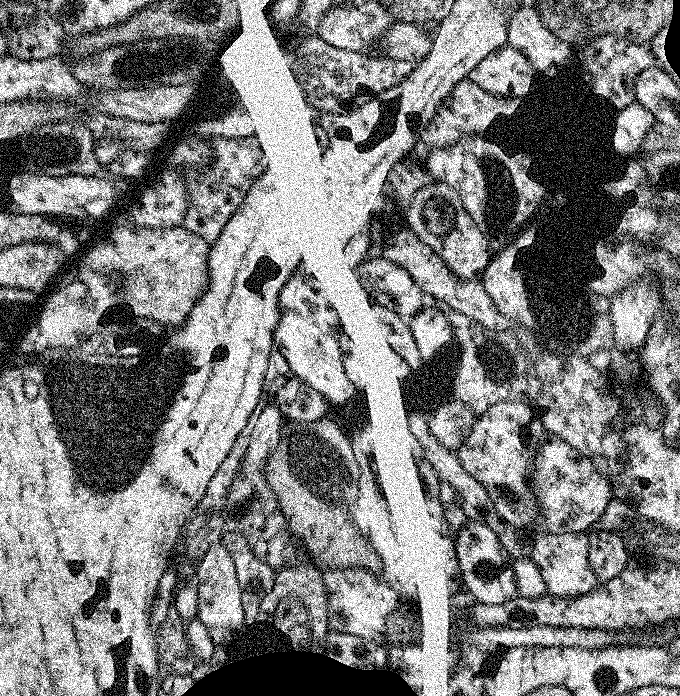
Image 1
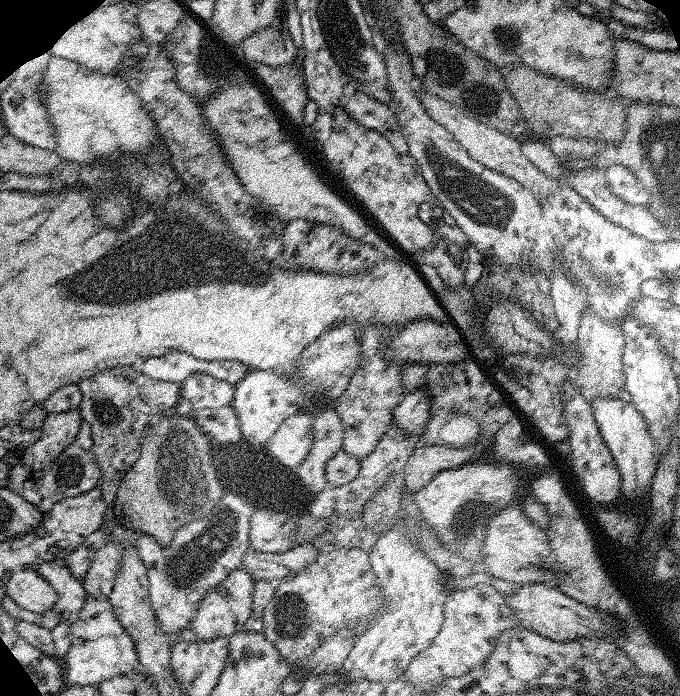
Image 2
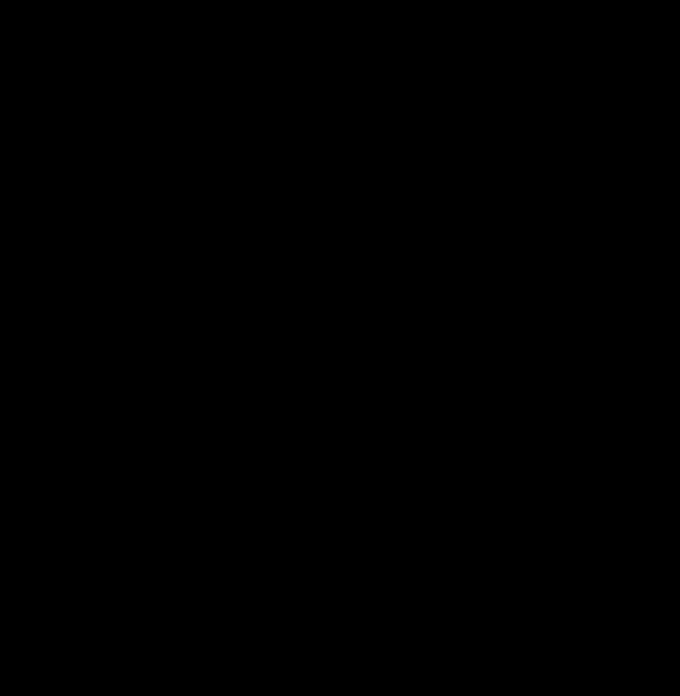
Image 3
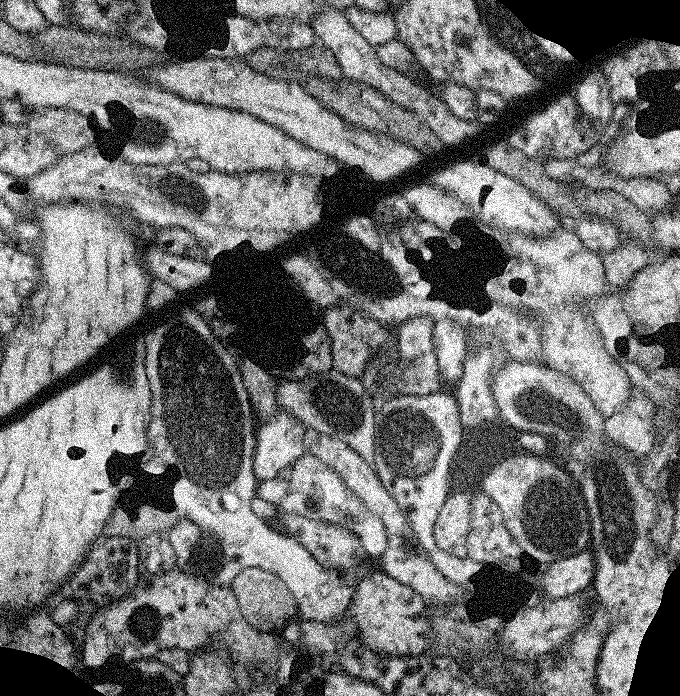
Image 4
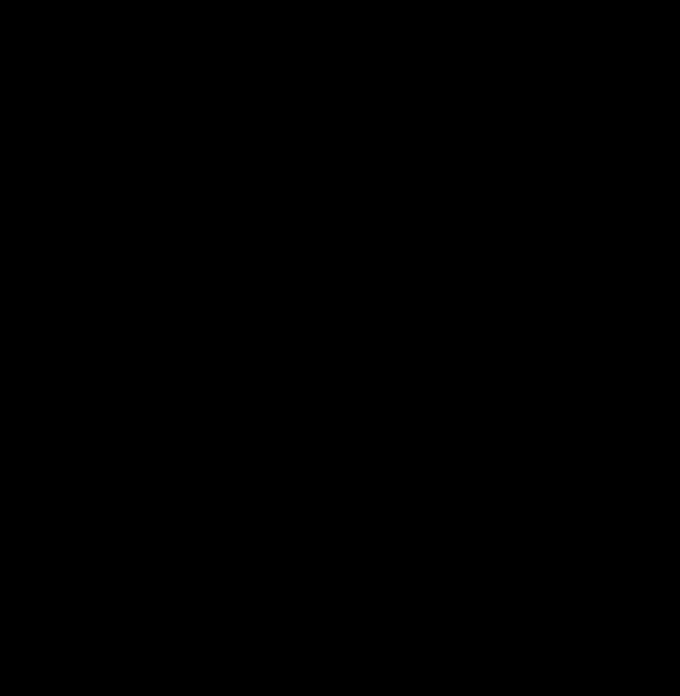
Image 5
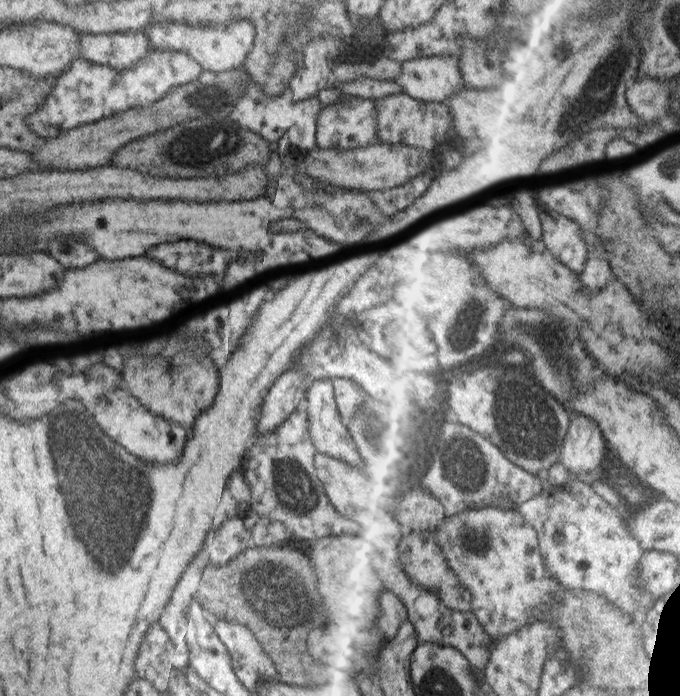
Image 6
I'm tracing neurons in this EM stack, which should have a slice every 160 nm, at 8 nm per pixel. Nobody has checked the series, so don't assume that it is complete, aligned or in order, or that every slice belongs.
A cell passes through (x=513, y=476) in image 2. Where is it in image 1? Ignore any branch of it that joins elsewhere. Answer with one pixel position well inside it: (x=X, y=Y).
(x=532, y=280)

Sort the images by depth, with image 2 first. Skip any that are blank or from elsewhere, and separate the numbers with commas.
2, 1, 6, 4

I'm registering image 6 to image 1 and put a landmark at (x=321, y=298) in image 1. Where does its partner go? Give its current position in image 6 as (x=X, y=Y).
(x=300, y=419)

